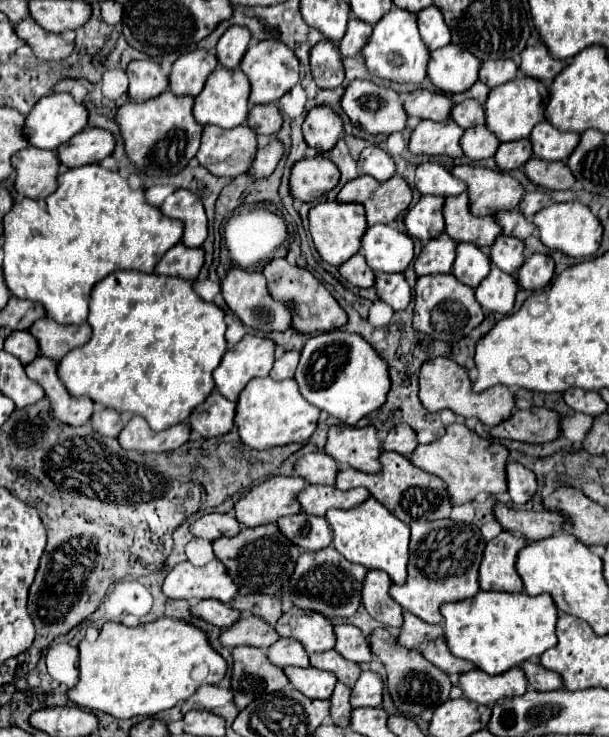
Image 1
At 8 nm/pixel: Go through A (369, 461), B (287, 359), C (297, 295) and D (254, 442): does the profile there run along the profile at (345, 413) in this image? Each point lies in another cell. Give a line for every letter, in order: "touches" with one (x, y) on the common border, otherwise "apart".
A: touches (345, 424)
B: touches (297, 364)
C: touches (324, 332)
D: touches (303, 396)

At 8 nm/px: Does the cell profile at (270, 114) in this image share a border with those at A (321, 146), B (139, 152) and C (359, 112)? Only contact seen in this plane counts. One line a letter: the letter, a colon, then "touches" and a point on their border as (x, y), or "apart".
A: apart
B: apart
C: apart

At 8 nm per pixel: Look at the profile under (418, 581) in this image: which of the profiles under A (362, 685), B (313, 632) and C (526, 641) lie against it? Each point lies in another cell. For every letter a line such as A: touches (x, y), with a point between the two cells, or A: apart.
A: apart
B: apart
C: touches (453, 601)

